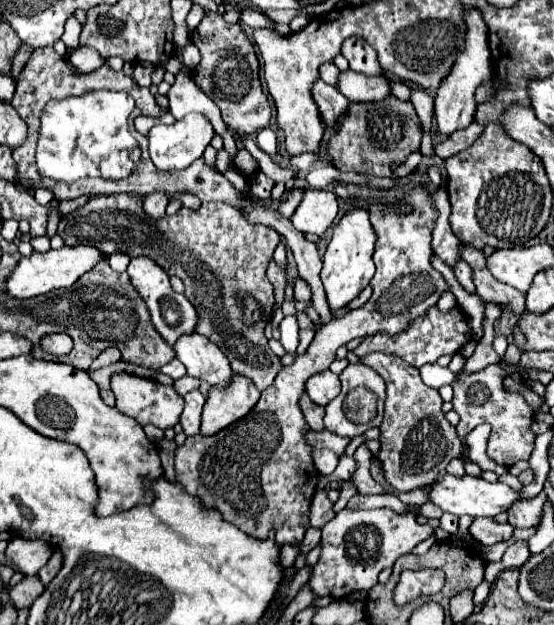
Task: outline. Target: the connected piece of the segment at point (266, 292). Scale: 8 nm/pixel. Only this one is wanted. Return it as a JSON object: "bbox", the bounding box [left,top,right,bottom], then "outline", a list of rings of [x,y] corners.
{"bbox":[57,194,283,390],"outline":[[[115,194],[93,196],[85,206],[67,216],[61,216],[57,234],[63,238],[65,246],[93,246],[103,256],[113,252],[123,252],[127,256],[147,256],[167,274],[181,278],[185,284],[185,296],[197,308],[197,314],[201,314],[197,334],[217,344],[225,356],[229,356],[233,372],[253,380],[259,390],[265,390],[271,384],[271,376],[275,376],[273,372],[283,368],[267,344],[263,326],[243,326],[241,306],[233,300],[237,294],[251,292],[265,308],[265,314],[271,314],[273,284],[267,280],[265,270],[273,258],[275,246],[281,240],[271,228],[253,226],[241,218],[237,208],[217,202],[201,204],[199,210],[181,208],[175,216],[153,220],[143,212],[141,196]]]}

